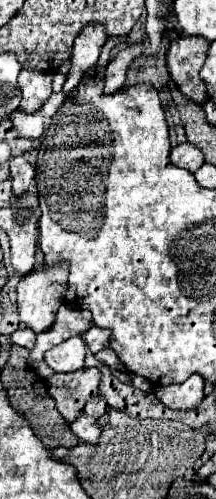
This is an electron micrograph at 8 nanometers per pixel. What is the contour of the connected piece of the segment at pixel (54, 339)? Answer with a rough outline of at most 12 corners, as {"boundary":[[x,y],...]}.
{"boundary":[[61,304],[51,330],[37,336],[27,366],[35,368],[49,348],[85,332],[79,308]]}

